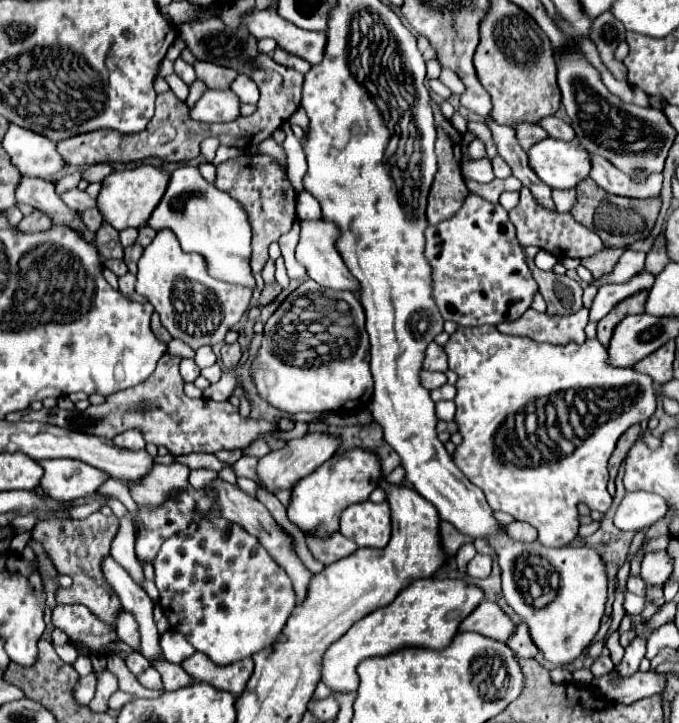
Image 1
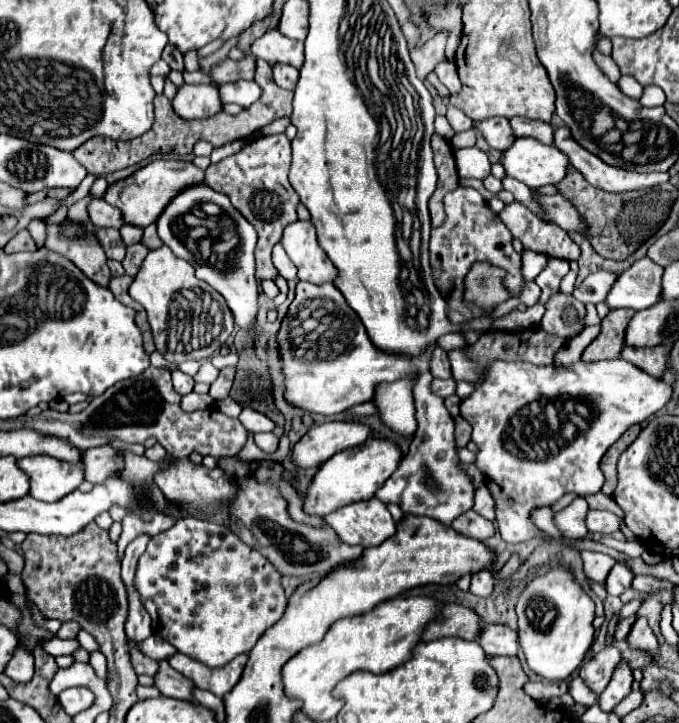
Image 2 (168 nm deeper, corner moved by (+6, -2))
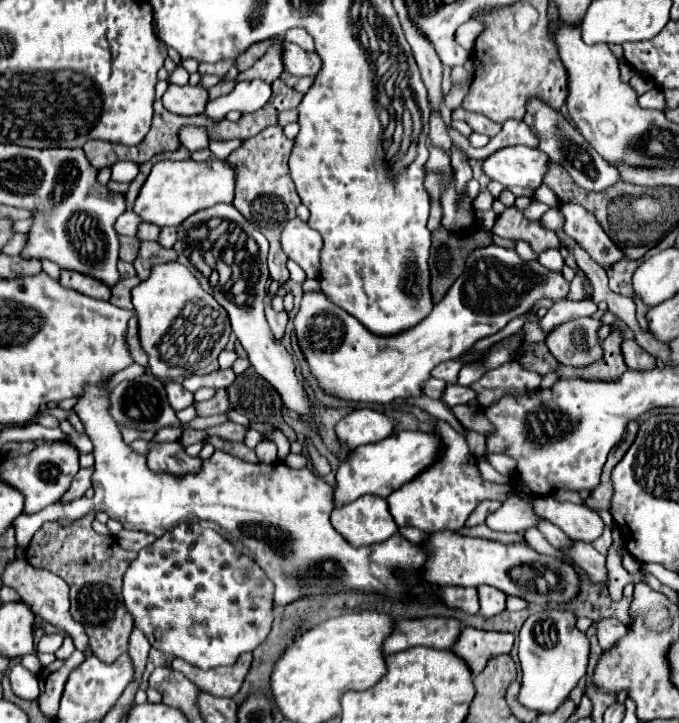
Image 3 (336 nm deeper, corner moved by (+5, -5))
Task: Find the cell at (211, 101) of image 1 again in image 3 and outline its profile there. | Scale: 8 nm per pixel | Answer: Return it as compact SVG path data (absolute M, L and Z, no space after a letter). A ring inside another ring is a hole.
M170 84L166 94L162 96L162 104L168 112L180 114L180 116L192 116L192 114L204 114L208 102L208 90L202 86L176 86Z

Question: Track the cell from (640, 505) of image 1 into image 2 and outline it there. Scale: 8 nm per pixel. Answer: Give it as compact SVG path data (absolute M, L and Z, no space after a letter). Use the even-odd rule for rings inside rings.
M589 511L587 513L587 529L591 533L603 533L603 535L615 533L619 531L621 523L623 523L623 517L611 511Z

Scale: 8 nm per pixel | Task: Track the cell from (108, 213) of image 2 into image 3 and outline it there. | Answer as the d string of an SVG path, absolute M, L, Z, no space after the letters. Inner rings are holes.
M126 210L118 220L116 220L116 232L122 236L136 236L138 226L140 226L140 216L136 216L132 210Z

